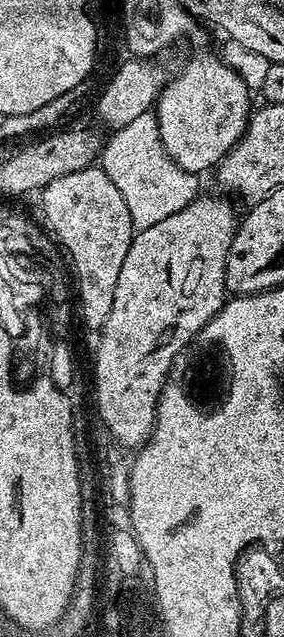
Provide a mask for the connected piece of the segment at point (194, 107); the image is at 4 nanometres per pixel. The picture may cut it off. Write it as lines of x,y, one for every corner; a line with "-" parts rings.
196,54
180,70
176,79
169,81
161,90
155,101
154,113
158,120
160,139
174,164
186,172
197,176
203,175
203,170
211,171
220,165
222,159
238,144
238,140
244,135
248,127
250,109
248,107
249,88
238,76
238,72
224,63
223,57
216,54

